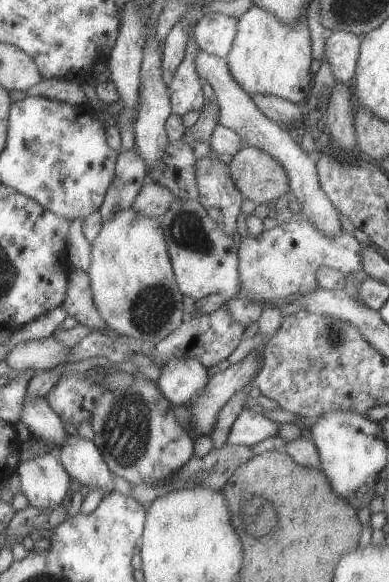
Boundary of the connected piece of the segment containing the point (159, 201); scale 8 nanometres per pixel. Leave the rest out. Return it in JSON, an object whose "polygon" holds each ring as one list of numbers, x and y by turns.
{"polygon":[[147,180,131,208,145,217,160,219,173,200,175,197,169,189,160,183]]}

